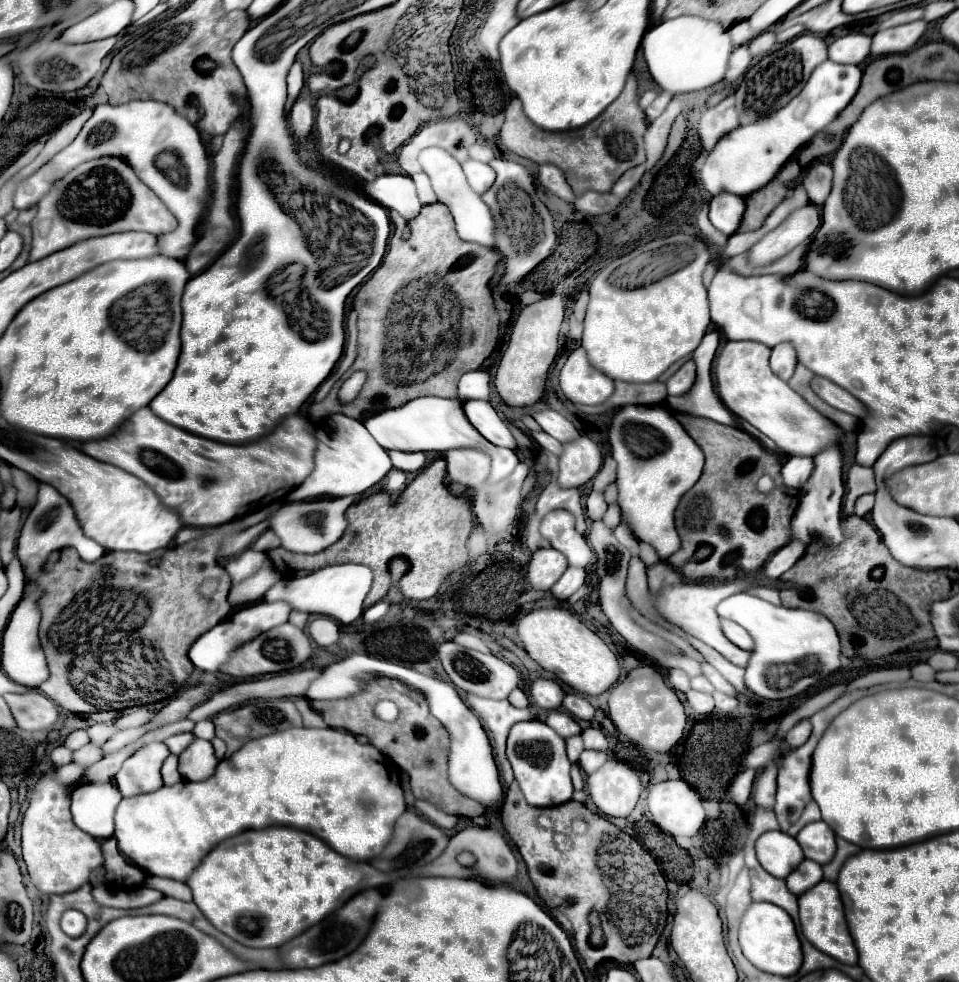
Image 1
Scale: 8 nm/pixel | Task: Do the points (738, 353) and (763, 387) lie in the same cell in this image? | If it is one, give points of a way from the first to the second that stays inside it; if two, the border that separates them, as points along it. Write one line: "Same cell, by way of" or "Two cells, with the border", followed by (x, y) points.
Same cell, by way of (752, 379)

